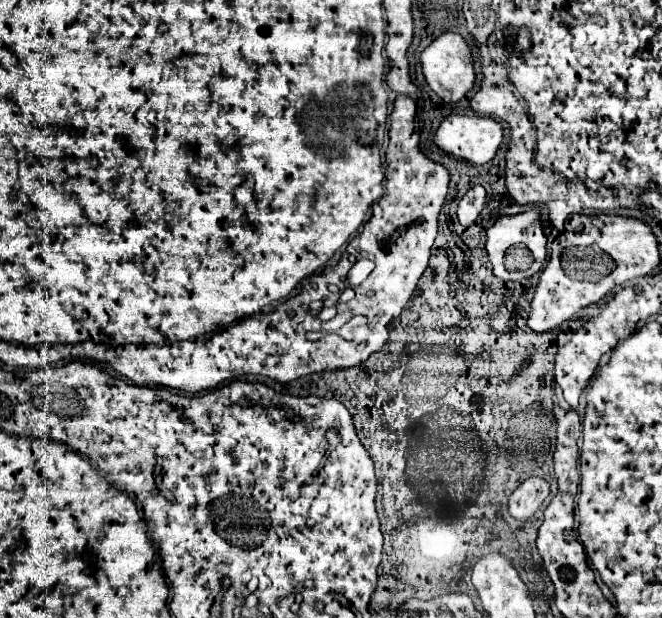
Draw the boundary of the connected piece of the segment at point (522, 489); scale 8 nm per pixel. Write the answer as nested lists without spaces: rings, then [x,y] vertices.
[[[530,477],[514,489],[508,499],[508,513],[518,521],[528,521],[548,497],[550,485],[540,477]]]

